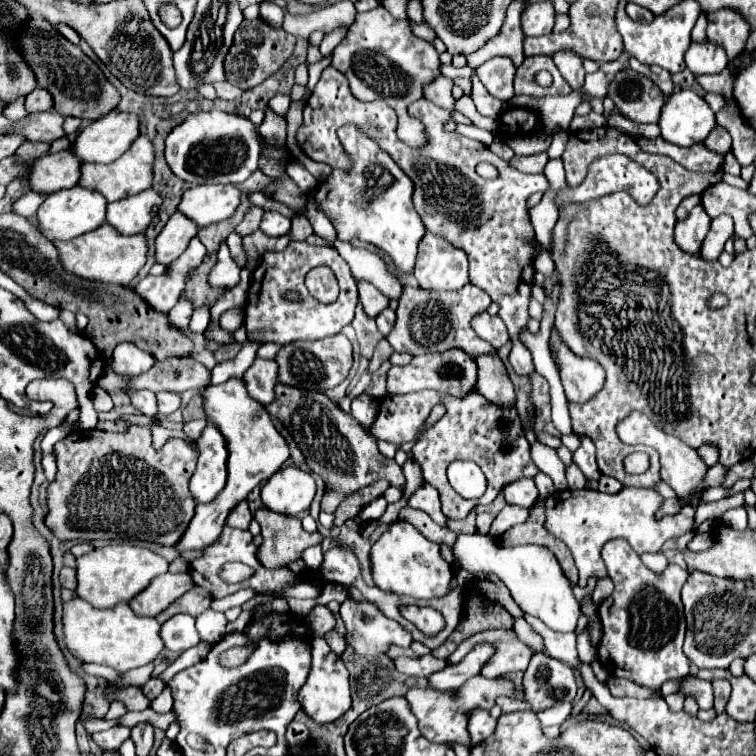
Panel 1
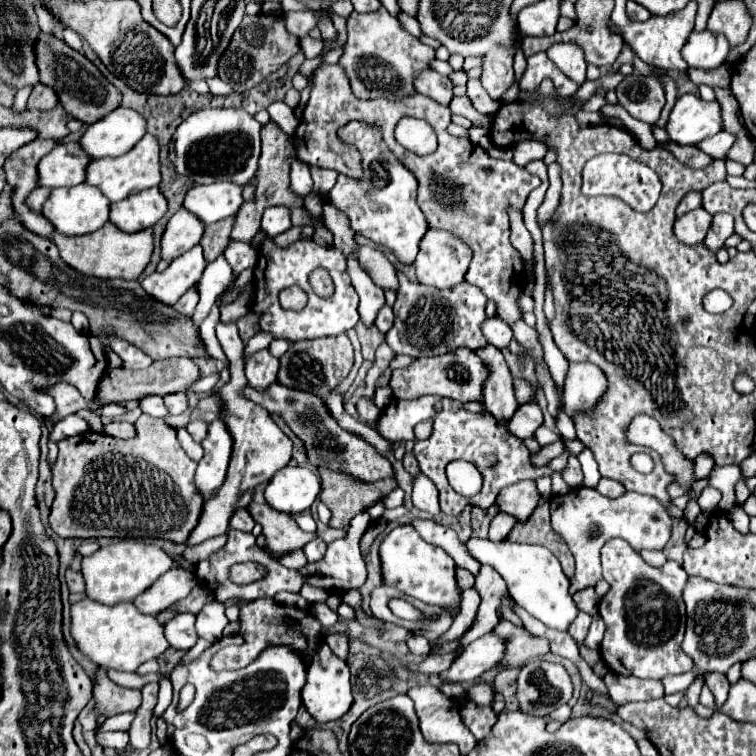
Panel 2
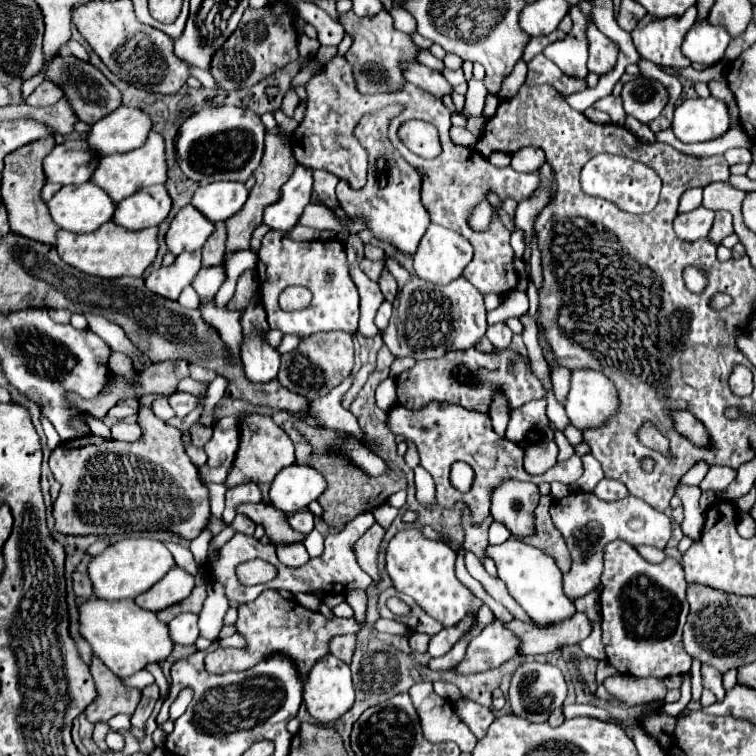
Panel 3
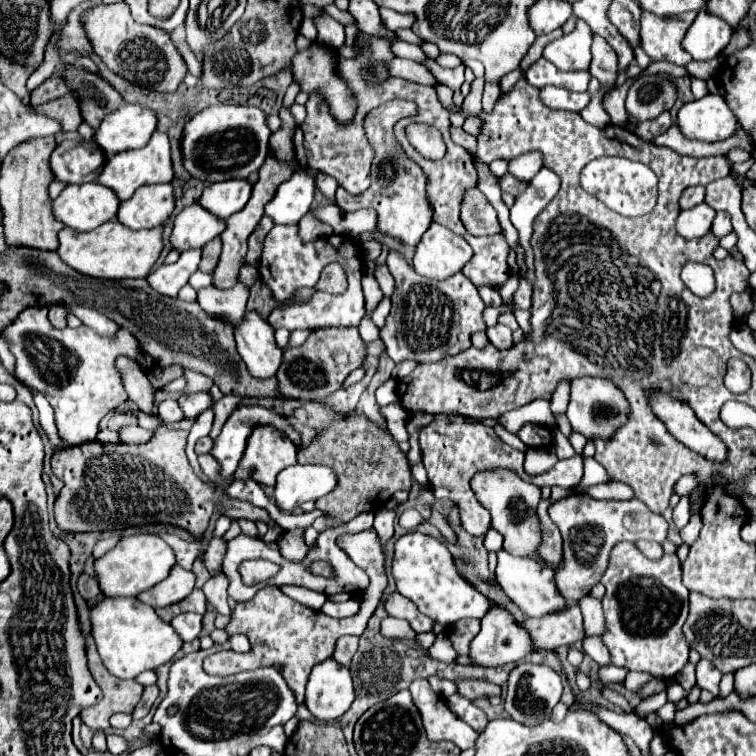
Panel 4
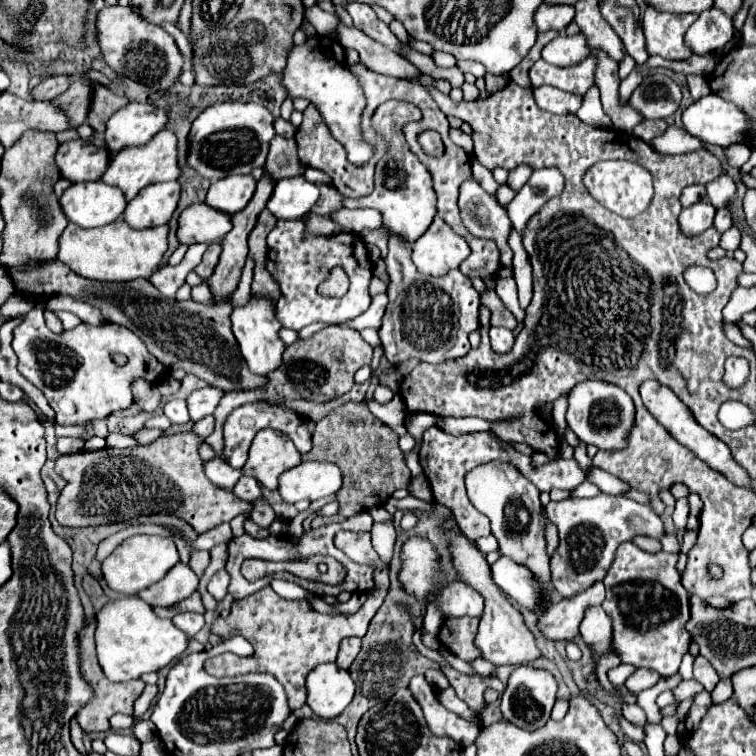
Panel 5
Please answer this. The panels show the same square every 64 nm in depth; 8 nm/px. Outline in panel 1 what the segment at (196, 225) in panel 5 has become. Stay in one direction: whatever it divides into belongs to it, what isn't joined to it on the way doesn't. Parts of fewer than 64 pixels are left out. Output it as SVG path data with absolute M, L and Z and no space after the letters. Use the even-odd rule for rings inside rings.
M176 212L174 216L170 216L168 224L160 230L160 234L156 236L156 262L170 266L188 246L190 238L196 236L198 226L188 220L184 214Z

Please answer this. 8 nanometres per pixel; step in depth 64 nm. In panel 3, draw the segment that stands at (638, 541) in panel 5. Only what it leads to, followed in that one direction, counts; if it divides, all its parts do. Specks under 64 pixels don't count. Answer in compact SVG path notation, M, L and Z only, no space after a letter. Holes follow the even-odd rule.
M642 546L642 548L638 548L638 552L652 564L660 564L666 558L666 554L654 546Z

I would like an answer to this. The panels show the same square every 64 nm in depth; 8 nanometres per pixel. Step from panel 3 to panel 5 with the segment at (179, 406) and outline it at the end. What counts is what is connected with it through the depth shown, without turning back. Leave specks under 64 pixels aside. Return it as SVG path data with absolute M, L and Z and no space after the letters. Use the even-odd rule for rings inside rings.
M206 386L206 388L202 388L202 390L192 392L192 394L186 398L188 412L190 412L190 420L196 422L196 420L200 420L202 416L212 414L214 408L218 406L222 394L224 394L224 392L220 392L220 390L214 388L214 386Z

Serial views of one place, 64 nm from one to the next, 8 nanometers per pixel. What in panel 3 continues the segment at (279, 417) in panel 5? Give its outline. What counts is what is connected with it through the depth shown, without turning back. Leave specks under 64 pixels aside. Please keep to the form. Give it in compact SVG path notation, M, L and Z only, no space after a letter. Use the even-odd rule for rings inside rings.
M228 416L228 418L218 420L212 426L214 434L208 440L208 444L204 446L208 460L204 466L198 468L200 480L204 484L210 484L210 482L222 484L226 480L234 454L238 450L238 438L240 438L238 422L240 422L240 416Z

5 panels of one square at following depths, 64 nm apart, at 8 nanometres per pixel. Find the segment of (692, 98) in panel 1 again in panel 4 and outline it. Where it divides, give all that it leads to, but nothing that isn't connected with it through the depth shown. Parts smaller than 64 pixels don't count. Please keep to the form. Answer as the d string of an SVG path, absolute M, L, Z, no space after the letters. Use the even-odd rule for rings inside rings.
M708 94L702 100L692 100L678 110L676 124L690 140L718 142L732 136L738 128L738 118L728 108L726 100Z

